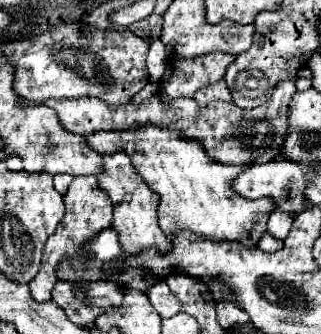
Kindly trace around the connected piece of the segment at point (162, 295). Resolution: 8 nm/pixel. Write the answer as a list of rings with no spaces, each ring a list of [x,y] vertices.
[[[165,281],[155,283],[147,291],[147,297],[149,297],[151,305],[155,307],[155,311],[161,317],[171,317],[171,315],[179,313],[179,299],[175,299],[175,295],[171,295],[171,291],[169,291],[169,287],[167,287]]]

